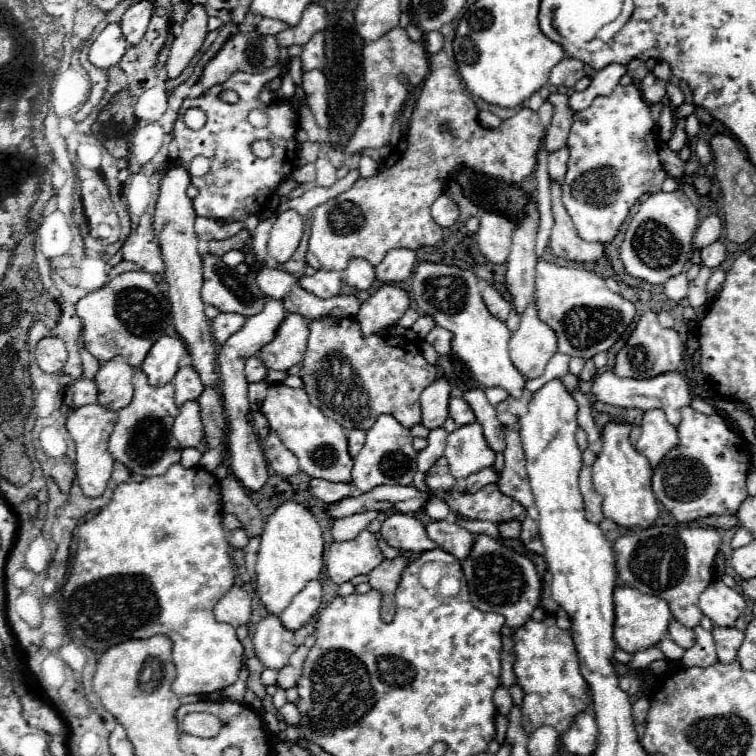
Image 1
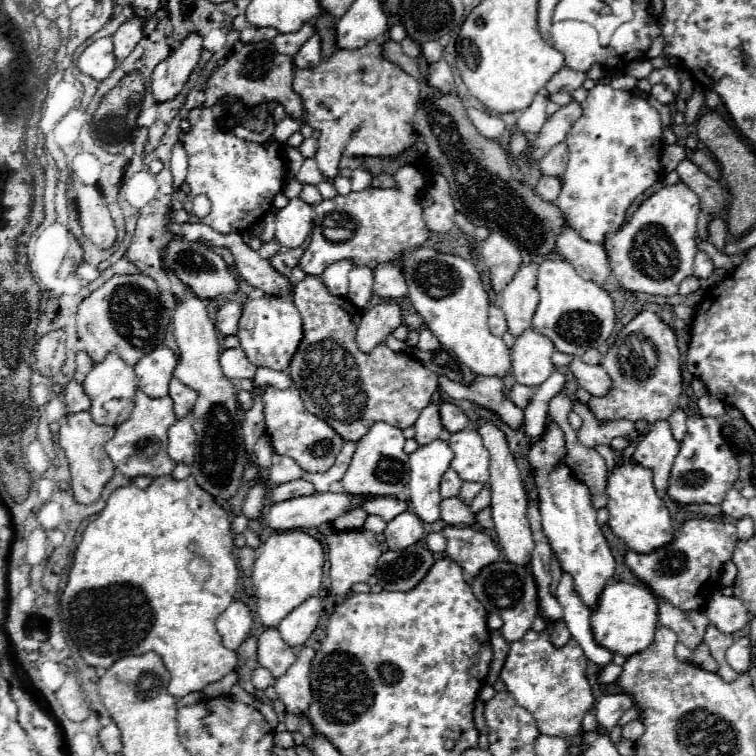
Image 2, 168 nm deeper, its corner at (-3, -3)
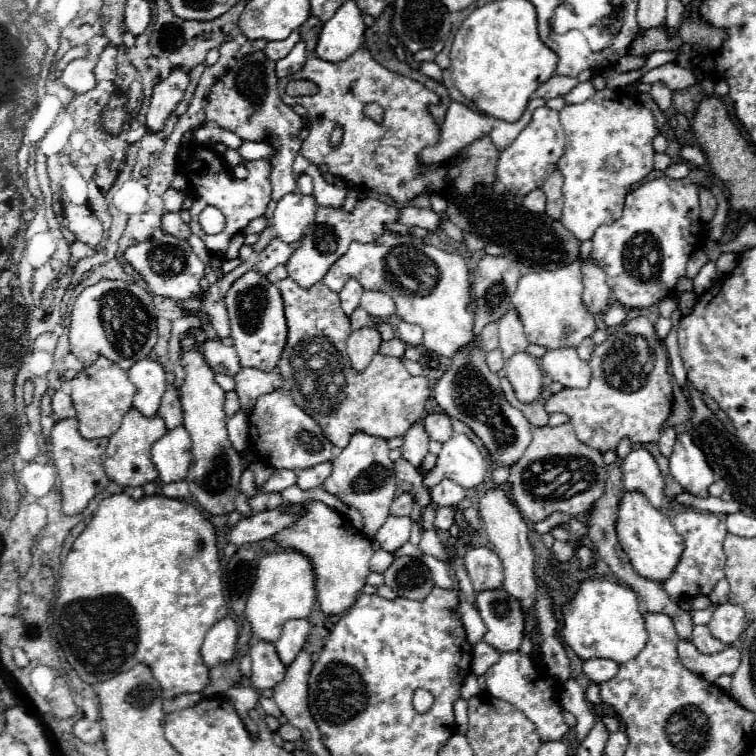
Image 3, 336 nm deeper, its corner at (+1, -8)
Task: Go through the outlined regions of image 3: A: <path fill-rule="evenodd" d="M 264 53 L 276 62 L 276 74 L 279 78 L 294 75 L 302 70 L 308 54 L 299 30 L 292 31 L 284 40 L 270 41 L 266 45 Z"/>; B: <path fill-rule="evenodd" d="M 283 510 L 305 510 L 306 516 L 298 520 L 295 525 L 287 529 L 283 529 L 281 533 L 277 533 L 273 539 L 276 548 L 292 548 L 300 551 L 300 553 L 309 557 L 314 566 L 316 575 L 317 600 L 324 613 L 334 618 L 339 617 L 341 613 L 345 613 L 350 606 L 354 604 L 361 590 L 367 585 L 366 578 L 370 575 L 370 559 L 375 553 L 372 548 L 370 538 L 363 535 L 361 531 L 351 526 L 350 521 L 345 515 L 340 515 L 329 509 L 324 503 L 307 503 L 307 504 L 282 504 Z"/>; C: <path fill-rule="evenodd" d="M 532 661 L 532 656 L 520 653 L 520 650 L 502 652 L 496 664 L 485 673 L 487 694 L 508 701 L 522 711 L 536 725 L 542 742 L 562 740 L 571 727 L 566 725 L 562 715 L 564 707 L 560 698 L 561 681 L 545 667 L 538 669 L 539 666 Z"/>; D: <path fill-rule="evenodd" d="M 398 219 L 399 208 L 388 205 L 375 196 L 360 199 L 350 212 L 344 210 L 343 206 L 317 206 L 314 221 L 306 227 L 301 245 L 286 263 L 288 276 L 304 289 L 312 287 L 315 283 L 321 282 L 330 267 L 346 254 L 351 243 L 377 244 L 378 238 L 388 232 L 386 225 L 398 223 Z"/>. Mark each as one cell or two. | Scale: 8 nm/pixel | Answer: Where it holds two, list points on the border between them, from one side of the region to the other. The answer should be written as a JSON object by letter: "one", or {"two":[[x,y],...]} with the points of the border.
{"A":{"two":[[301,40],[283,57],[275,61]]},"B":"one","C":"one","D":"one"}

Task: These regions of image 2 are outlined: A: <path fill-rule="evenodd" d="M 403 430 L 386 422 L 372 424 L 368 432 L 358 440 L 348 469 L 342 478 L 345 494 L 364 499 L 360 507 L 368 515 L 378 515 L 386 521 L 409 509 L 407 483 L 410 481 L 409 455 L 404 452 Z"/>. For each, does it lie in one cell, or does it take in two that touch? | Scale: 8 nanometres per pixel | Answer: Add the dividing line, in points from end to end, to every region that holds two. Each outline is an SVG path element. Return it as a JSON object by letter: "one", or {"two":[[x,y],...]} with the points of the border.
{"A":{"two":[[364,498],[367,496],[400,496],[407,498]]}}

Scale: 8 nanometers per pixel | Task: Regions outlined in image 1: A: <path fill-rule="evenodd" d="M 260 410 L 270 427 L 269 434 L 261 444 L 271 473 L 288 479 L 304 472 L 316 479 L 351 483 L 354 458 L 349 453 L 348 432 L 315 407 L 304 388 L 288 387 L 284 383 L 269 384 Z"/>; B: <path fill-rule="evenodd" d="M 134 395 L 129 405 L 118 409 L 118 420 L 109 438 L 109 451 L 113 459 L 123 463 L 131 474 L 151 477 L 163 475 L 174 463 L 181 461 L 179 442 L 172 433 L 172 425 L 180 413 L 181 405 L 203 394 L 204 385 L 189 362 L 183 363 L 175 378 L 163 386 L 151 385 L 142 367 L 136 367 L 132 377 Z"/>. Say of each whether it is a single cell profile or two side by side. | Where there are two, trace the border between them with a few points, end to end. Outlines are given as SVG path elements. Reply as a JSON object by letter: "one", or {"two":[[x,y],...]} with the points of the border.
{"A":{"two":[[270,432],[273,431],[294,454],[300,471]]},"B":{"two":[[172,381],[174,402],[179,408]]}}

